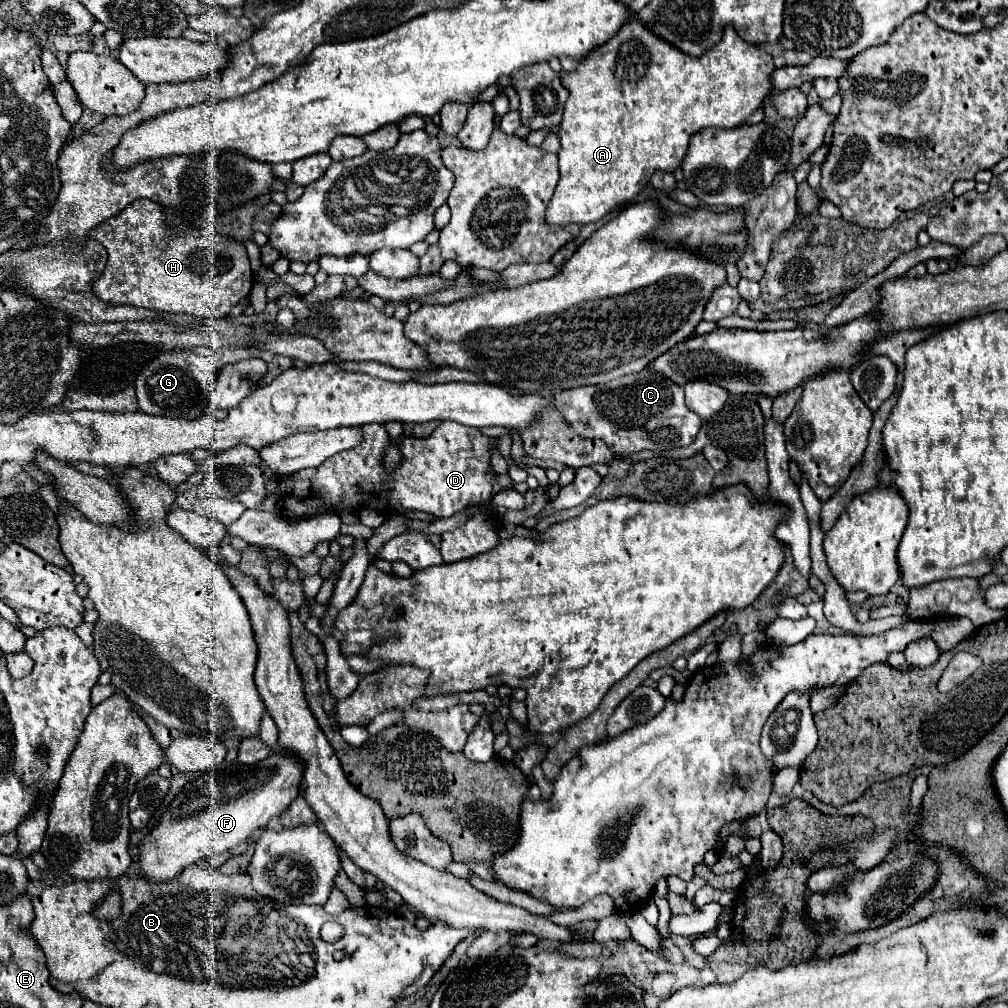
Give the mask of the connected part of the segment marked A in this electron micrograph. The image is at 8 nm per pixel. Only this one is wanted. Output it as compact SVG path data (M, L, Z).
M640 21L624 23L612 39L594 47L578 61L574 71L560 71L560 81L570 91L564 105L560 137L560 181L548 203L546 223L594 223L620 203L630 203L650 183L654 171L676 171L688 151L692 133L706 127L740 127L772 89L774 63L768 53L746 43L732 27L726 27L722 41L694 59L676 51L670 43L656 39Z

